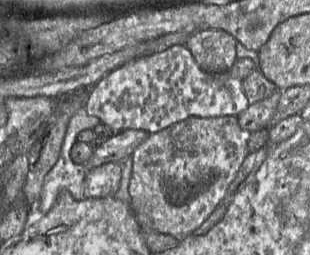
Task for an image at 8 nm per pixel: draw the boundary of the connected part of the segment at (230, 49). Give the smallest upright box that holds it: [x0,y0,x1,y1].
[185,28,237,73]

